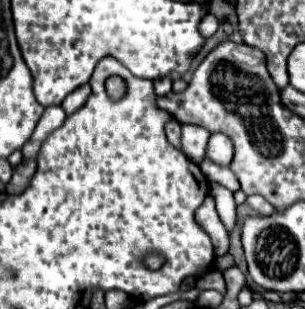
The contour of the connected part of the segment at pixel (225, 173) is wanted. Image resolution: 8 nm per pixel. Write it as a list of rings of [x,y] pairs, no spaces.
[[[205,159],[199,167],[201,167],[203,175],[205,175],[210,183],[219,183],[219,185],[227,187],[227,189],[233,191],[233,193],[239,189],[239,181],[237,181],[237,177],[233,175],[233,171],[231,171],[229,167],[215,165],[211,159]]]

